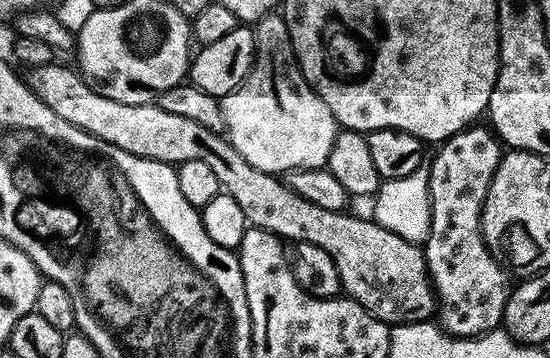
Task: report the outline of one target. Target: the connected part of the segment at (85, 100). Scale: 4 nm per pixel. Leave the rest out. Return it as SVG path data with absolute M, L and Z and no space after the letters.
M53 63L30 73L32 92L58 115L58 119L66 119L66 123L147 161L160 161L173 167L191 161L206 163L214 171L221 190L241 208L249 226L328 252L336 264L343 292L389 327L431 322L437 316L438 296L428 271L425 250L420 245L411 245L406 239L386 231L375 220L347 217L347 212L326 211L307 202L292 192L279 176L250 167L227 136L215 134L190 119L170 115L156 103L127 105L106 99L106 95L92 88L75 68L67 69L60 64Z

